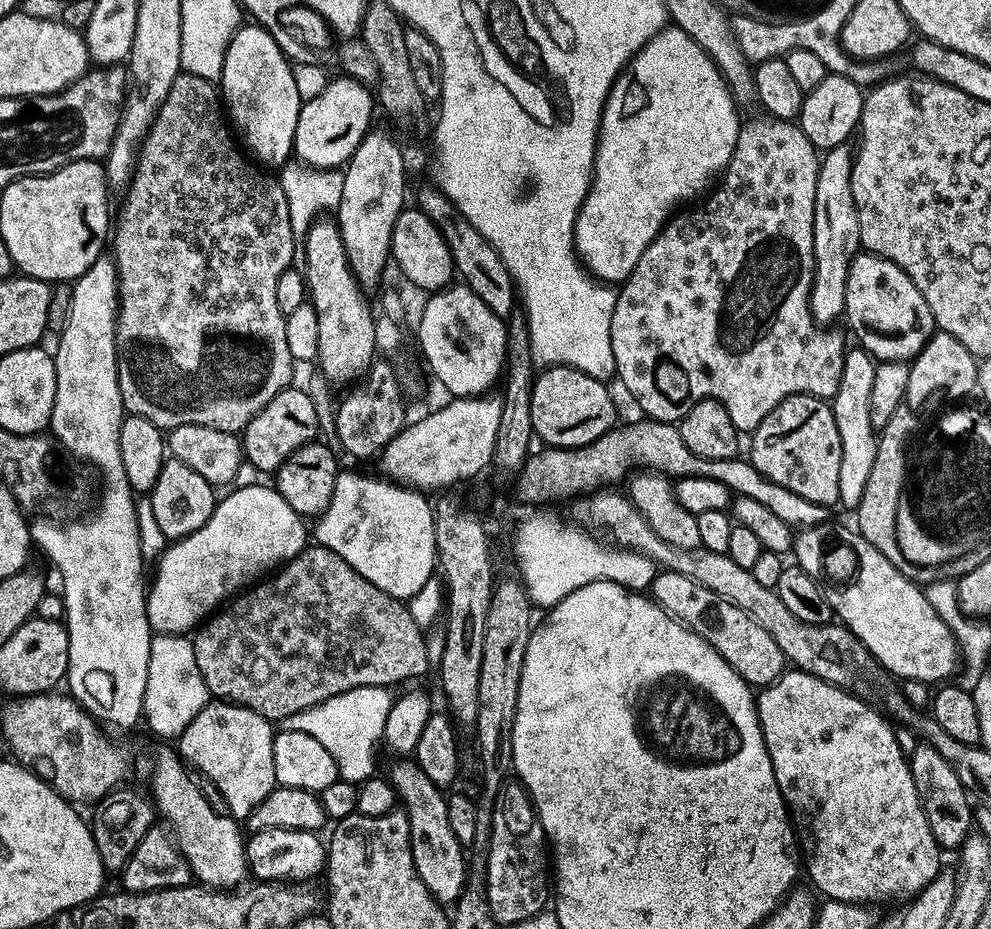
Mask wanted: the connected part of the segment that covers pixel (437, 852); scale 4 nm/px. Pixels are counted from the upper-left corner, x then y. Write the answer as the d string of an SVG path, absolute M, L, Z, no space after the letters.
M400 762L400 765L393 770L392 776L390 775L390 783L396 789L403 811L408 813L410 834L412 835L412 853L422 882L426 882L426 886L432 892L432 895L441 904L445 906L455 905L460 897L464 895L465 885L468 883L470 875L469 861L466 858L464 860L464 850L466 854L466 848L460 845L462 840L461 837L454 834L454 826L450 826L449 797L445 795L441 788L434 786L434 782L430 782L430 778L426 778L426 774L422 774L422 770L414 762Z

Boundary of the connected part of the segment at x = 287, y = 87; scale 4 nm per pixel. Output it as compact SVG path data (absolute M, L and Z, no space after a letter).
M241 27L233 38L225 56L220 86L225 105L233 125L242 132L241 139L252 150L251 155L270 170L283 169L293 157L295 134L304 101L298 92L295 69L286 60L273 36L260 28Z

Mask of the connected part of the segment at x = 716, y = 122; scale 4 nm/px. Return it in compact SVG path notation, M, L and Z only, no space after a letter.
M675 26L657 33L620 73L600 122L592 188L576 219L576 254L595 279L608 286L620 286L629 280L642 254L660 237L674 213L699 192L707 193L712 176L719 177L727 168L742 127L728 88L731 88L729 81L716 64L688 34Z

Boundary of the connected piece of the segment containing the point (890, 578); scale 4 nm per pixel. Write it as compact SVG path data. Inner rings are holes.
M836 523L805 528L794 540L795 563L824 589L835 619L856 635L869 657L875 663L877 660L890 675L897 676L900 680L917 680L920 684L936 684L935 686L951 681L948 679L957 671L956 676L962 668L960 646L946 622L927 601L925 589L907 580L858 531L843 528Z

